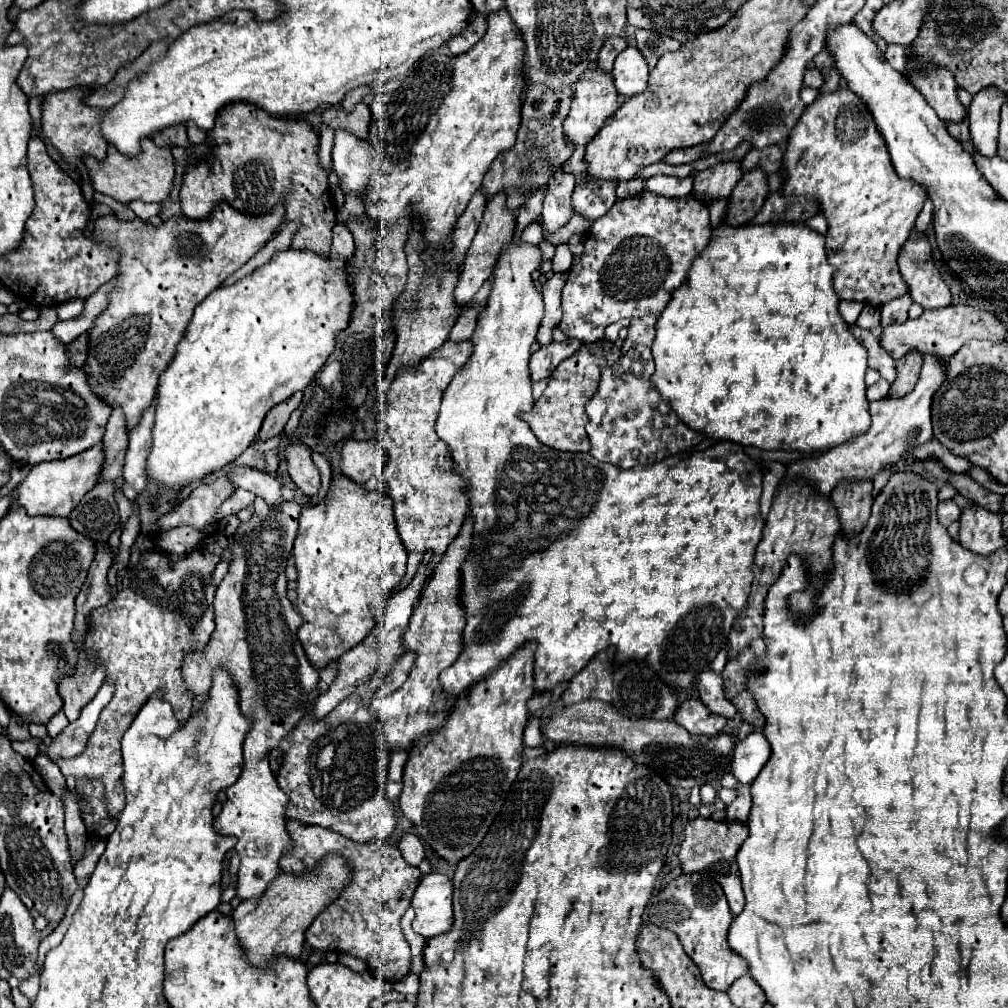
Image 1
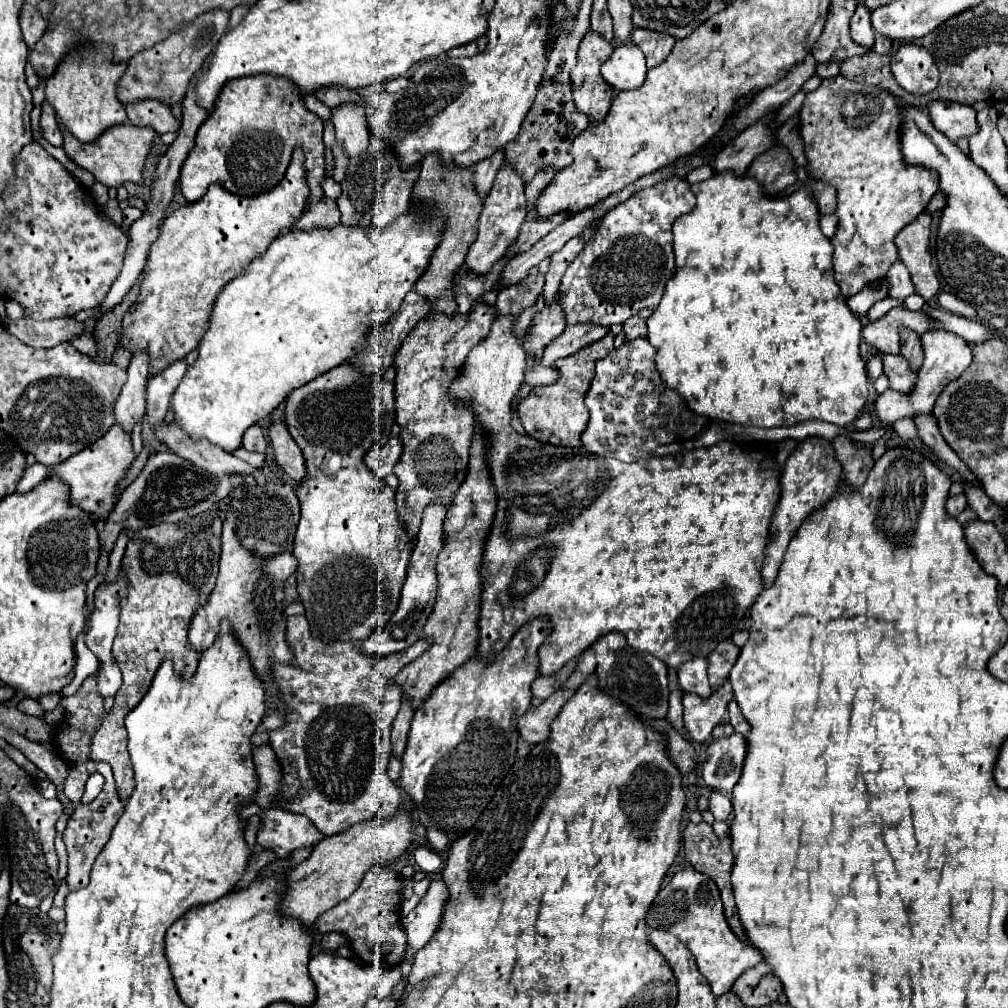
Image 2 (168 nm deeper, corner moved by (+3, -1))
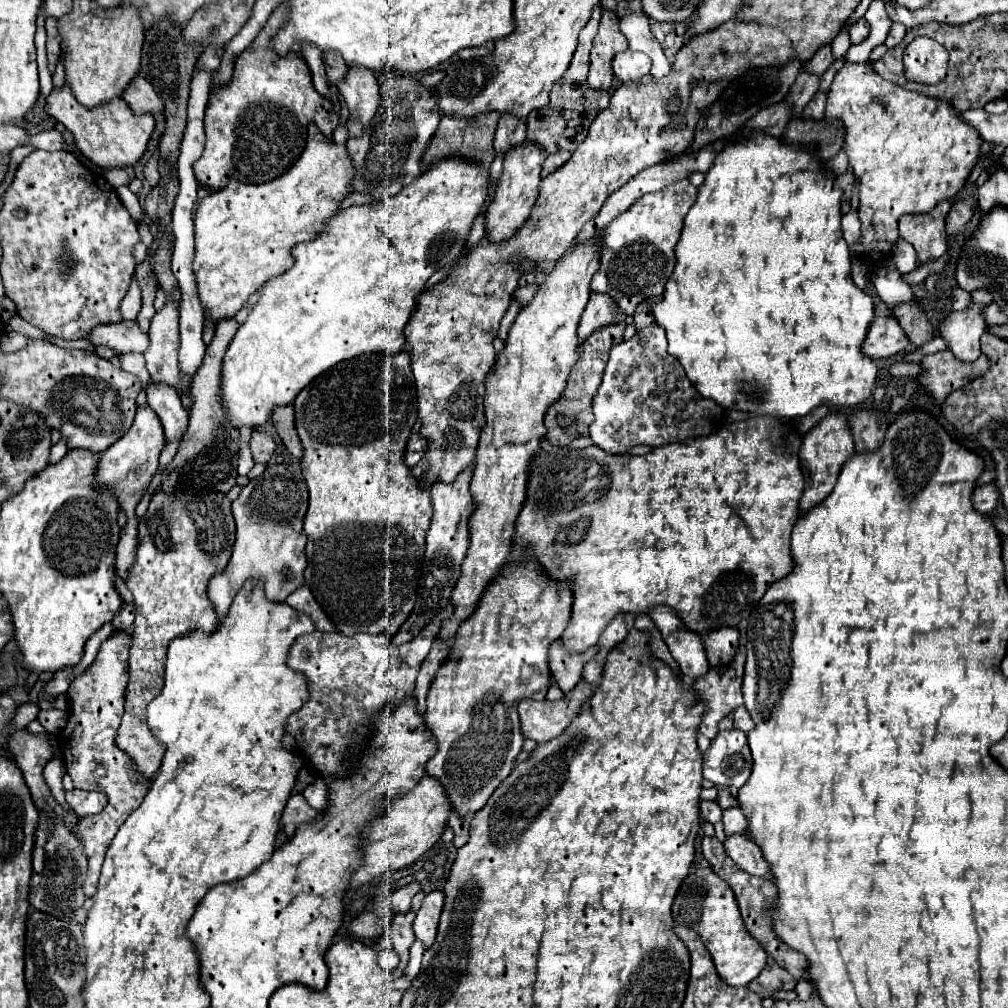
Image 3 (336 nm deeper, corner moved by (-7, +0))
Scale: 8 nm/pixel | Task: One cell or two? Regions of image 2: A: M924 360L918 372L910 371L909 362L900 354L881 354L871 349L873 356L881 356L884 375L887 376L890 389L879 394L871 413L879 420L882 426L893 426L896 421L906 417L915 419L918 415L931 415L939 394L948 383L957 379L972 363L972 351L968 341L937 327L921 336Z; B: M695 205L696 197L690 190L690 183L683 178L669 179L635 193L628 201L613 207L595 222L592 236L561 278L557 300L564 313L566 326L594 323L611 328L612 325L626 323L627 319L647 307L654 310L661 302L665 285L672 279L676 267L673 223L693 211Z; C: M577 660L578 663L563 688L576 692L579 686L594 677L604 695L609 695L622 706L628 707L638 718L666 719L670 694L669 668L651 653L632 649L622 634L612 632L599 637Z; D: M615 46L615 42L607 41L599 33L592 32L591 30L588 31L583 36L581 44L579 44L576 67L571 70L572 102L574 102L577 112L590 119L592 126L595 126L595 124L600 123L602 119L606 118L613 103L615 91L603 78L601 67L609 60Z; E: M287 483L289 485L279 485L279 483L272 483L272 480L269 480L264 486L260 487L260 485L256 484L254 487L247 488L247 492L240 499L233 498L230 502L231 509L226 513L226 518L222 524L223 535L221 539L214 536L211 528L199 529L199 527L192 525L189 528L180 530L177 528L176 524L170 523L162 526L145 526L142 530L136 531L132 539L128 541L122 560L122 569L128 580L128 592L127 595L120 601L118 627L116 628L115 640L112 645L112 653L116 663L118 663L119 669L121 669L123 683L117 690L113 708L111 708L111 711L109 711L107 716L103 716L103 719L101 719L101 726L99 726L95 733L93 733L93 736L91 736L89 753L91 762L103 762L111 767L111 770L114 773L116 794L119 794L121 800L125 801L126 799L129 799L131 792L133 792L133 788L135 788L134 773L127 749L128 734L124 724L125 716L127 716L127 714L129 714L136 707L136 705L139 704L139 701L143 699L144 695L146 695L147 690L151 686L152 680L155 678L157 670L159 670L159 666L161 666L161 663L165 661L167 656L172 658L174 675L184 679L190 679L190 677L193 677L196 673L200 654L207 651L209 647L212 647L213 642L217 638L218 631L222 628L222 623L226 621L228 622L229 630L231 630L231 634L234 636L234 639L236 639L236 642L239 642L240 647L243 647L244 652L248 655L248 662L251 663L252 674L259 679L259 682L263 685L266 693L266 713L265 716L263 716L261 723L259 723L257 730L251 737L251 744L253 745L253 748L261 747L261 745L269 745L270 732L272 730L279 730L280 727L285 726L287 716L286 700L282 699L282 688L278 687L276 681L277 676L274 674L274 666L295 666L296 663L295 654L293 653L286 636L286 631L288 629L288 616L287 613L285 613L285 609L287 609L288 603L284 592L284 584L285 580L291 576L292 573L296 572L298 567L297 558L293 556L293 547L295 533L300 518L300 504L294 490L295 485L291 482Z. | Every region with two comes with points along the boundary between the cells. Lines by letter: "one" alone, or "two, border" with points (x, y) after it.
A: two, border (917, 372), (910, 390), (900, 392), (890, 389)
B: one
C: one
D: one
E: two, border (221, 539), (214, 587), (204, 605), (192, 615), (187, 631), (187, 645), (199, 654)

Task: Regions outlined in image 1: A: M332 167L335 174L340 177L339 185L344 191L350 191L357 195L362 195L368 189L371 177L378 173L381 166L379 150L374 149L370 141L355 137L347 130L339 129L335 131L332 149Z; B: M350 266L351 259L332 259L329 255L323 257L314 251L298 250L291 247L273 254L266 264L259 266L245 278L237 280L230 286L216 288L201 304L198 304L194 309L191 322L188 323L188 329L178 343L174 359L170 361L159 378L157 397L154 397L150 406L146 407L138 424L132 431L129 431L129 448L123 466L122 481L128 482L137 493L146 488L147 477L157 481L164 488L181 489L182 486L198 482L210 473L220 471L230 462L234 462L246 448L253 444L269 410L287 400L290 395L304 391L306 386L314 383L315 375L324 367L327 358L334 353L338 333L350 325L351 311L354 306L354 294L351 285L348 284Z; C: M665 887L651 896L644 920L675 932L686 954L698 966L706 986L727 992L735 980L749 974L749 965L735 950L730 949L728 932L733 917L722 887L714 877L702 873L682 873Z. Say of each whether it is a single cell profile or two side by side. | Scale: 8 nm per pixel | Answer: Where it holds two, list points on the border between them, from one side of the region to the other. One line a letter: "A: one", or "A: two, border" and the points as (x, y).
A: one
B: two, border (157, 397), (154, 405), (154, 422), (150, 429), (150, 451), (146, 456), (147, 476)
C: one

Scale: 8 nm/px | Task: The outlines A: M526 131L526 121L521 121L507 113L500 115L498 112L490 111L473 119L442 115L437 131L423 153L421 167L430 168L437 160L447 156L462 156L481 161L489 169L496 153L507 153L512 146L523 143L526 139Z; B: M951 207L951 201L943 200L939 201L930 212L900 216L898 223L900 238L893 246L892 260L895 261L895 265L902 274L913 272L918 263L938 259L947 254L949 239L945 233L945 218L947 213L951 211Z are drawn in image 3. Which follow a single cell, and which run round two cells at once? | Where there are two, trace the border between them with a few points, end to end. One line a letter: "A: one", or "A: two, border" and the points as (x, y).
A: two, border (500, 115), (493, 137), (493, 147), (496, 152)
B: two, border (900, 238), (903, 237), (912, 245), (918, 262)

